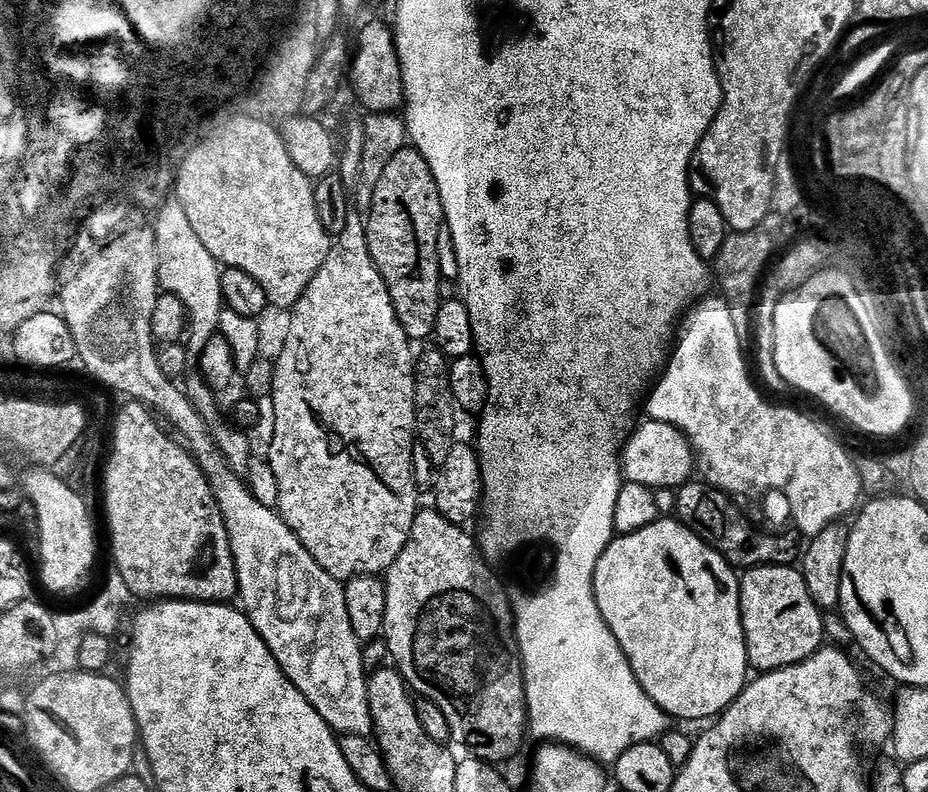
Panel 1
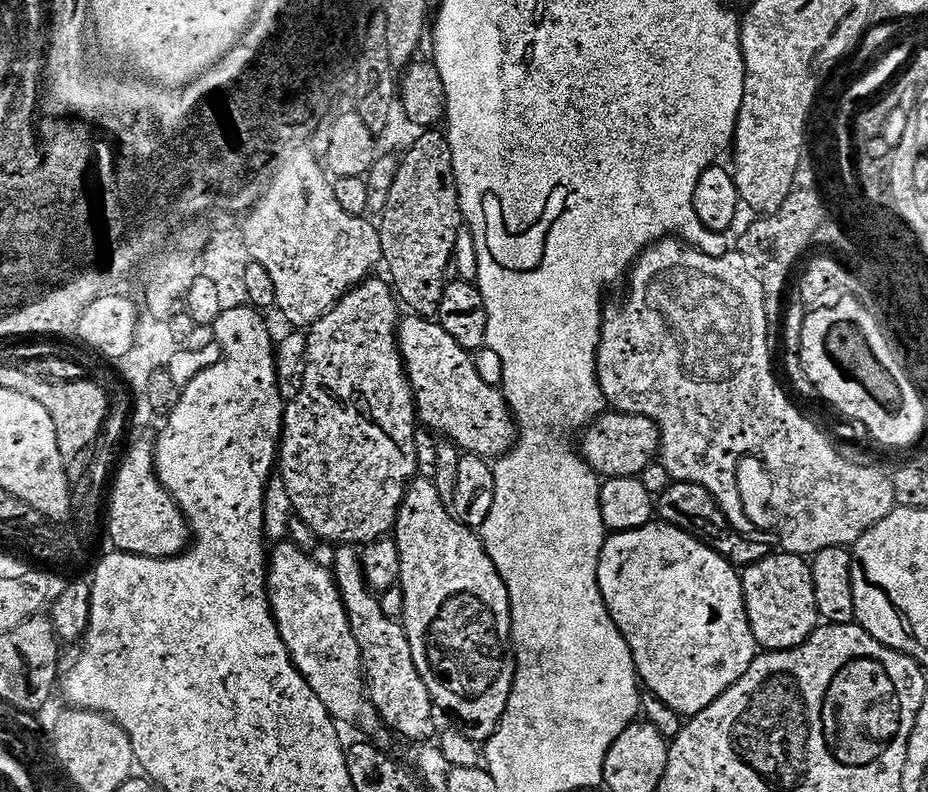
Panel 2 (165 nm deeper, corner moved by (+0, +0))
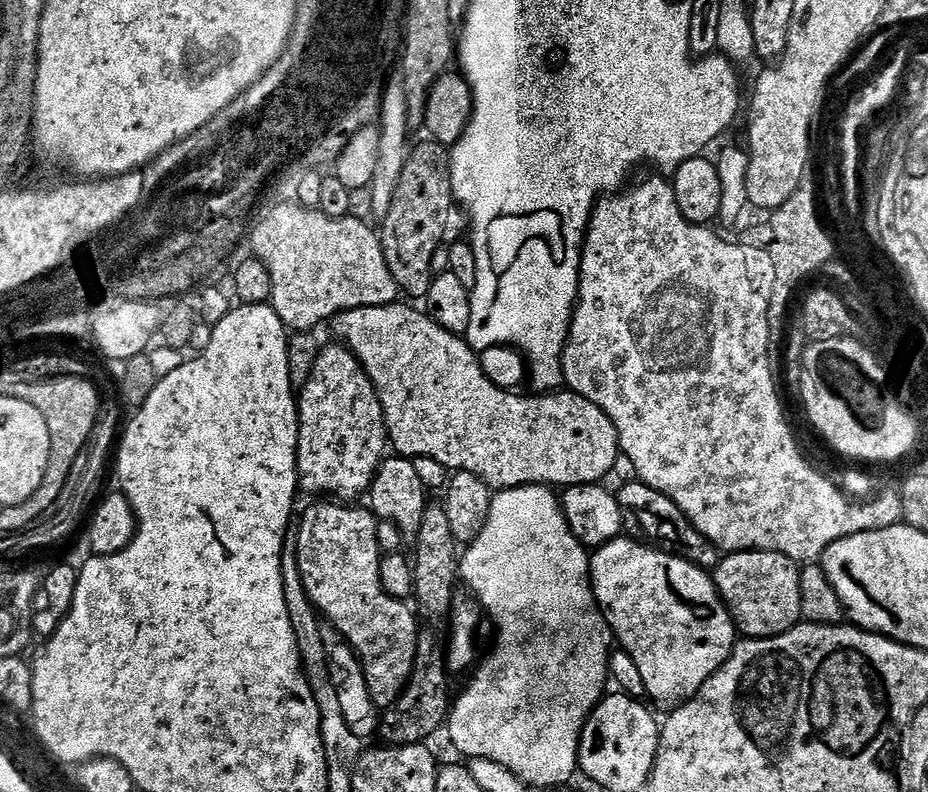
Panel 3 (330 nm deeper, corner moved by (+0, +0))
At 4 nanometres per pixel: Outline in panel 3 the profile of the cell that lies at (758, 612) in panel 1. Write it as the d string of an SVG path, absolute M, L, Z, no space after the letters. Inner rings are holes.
M759 550L729 552L717 563L714 579L721 600L745 637L781 636L801 623L800 568L797 561L788 556Z

